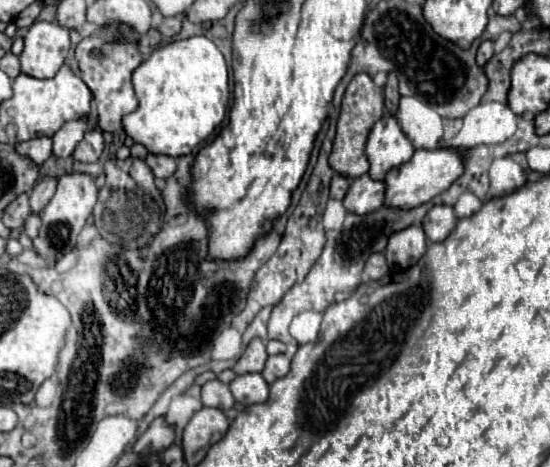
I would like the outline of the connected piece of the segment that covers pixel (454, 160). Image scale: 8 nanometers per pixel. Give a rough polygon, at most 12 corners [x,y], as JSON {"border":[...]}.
{"border":[[417,149],[385,175],[385,203],[403,211],[461,177],[453,149]]}

